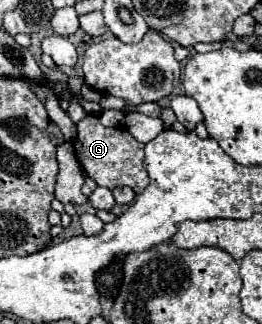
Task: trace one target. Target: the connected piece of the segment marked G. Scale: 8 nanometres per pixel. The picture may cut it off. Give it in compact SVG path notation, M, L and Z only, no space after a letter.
M91 114L77 122L76 127L77 141L73 141L76 158L89 178L109 190L115 186L129 186L135 194L141 194L149 186L149 176L143 168L143 144L125 128L105 128L99 124L99 118Z

